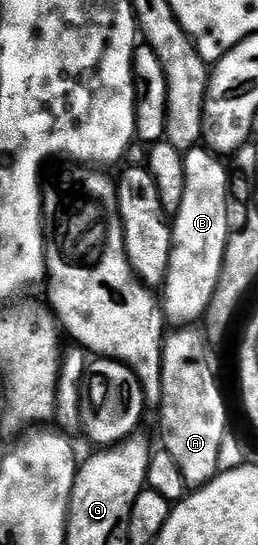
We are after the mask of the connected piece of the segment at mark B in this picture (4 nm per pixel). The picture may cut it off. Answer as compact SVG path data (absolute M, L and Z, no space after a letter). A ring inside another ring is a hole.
M195 148L184 154L184 196L177 214L172 218L170 262L167 265L164 289L166 295L161 295L160 305L164 311L167 323L178 328L186 328L203 317L216 292L216 284L220 280L220 272L224 264L224 252L232 233L230 226L230 202L232 203L232 174L226 171L221 157L209 148Z

